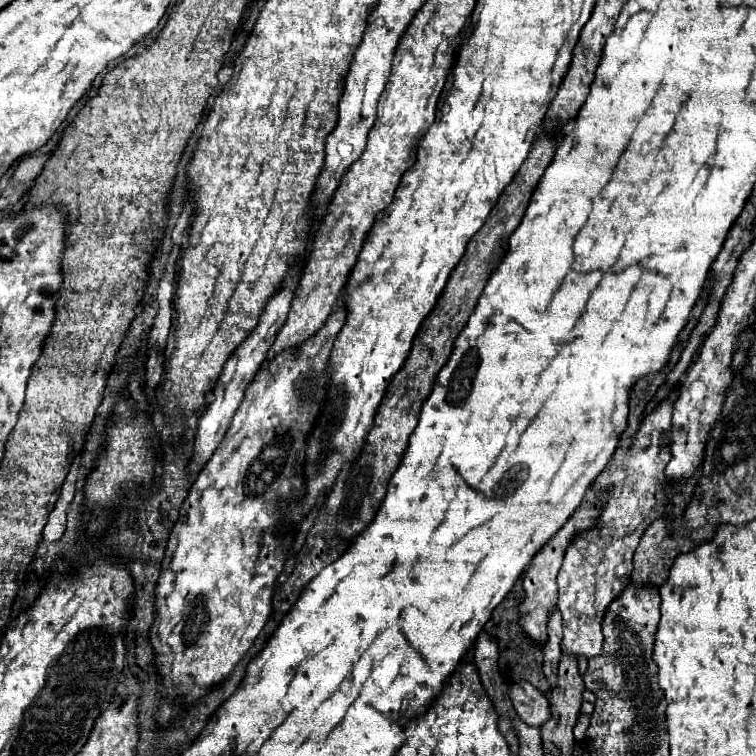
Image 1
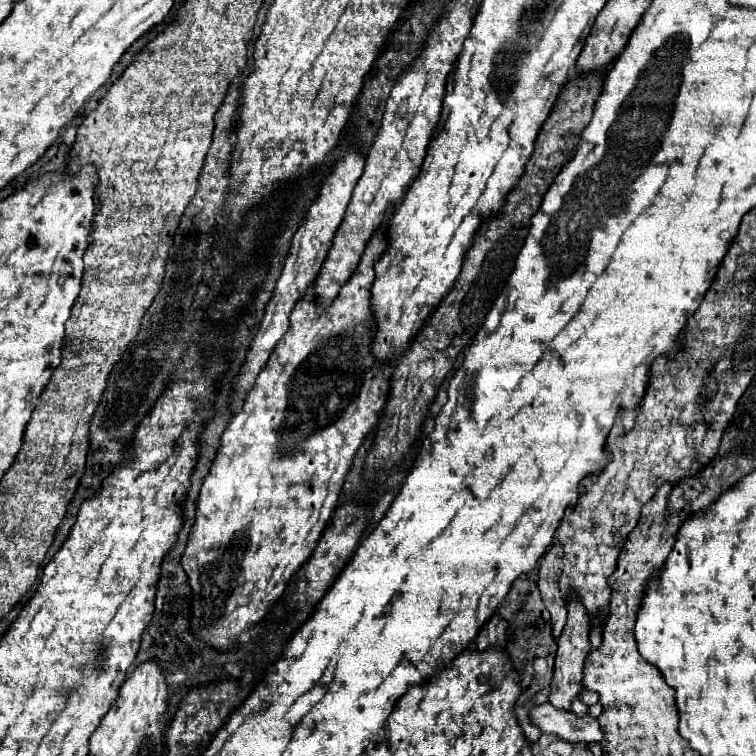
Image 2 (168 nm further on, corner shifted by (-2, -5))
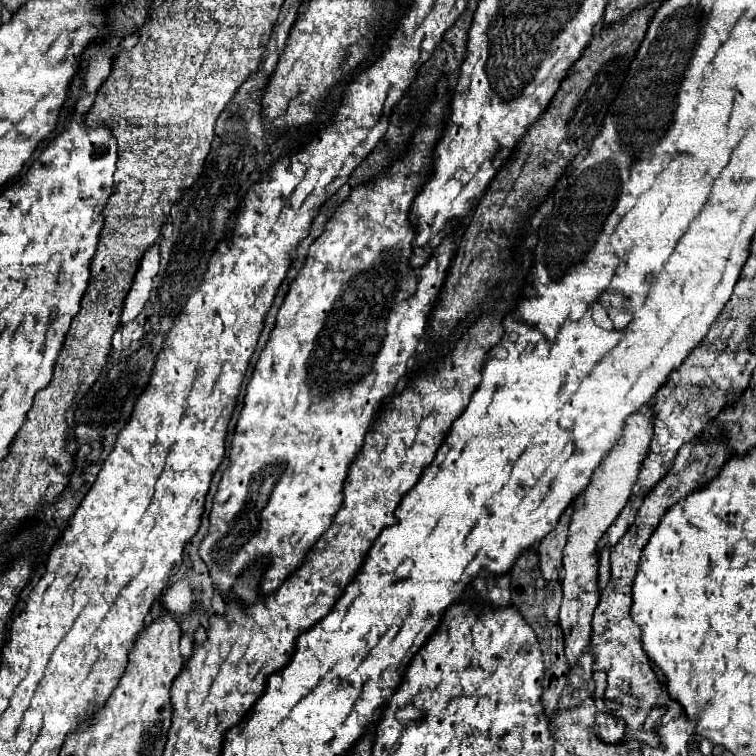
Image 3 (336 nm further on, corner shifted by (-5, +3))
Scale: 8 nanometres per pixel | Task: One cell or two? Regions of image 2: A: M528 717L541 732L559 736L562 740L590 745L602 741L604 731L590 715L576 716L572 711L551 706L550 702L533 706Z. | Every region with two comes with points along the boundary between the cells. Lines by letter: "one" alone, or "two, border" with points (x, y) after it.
A: one

